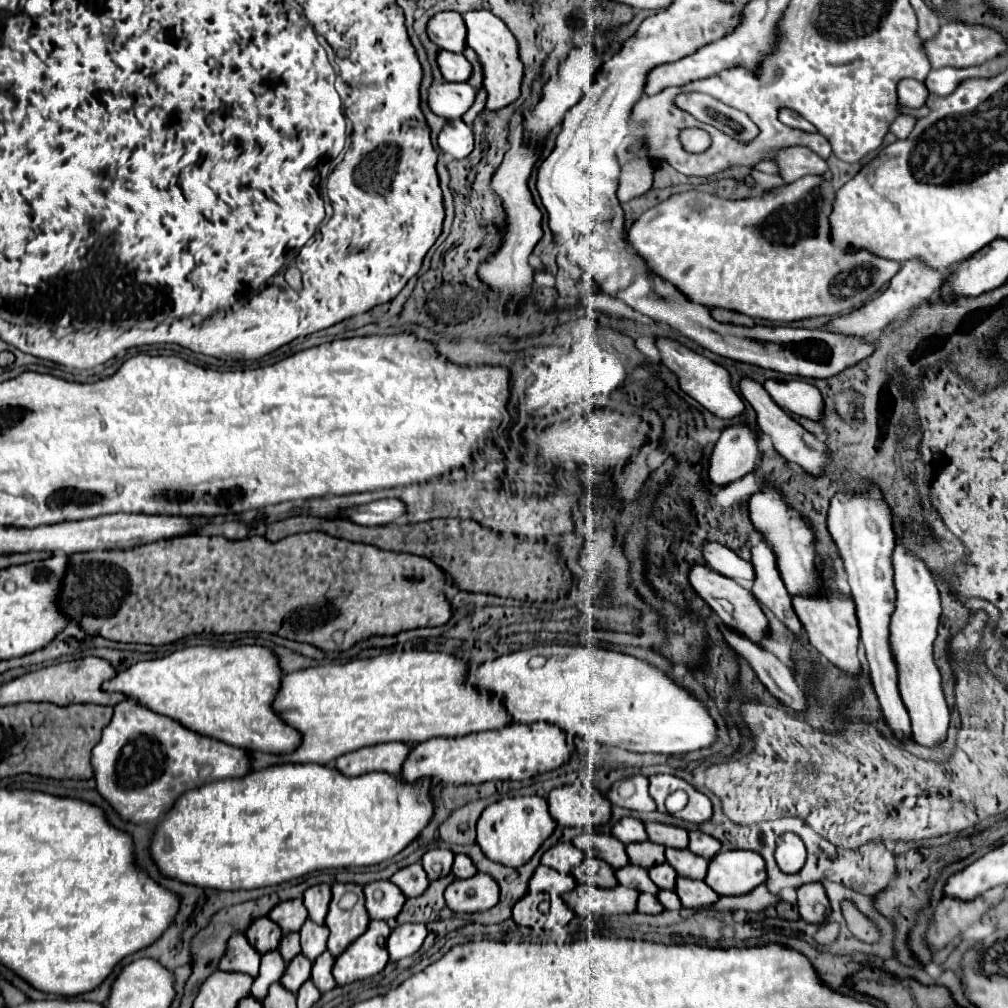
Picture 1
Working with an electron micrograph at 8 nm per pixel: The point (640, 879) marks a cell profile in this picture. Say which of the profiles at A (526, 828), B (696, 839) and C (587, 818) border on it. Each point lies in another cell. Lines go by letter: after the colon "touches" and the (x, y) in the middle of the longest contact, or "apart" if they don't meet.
A: apart
B: apart
C: apart

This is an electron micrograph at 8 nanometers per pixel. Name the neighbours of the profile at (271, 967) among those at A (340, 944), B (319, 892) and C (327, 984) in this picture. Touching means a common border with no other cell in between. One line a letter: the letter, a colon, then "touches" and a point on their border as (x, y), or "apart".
A: apart
B: apart
C: apart

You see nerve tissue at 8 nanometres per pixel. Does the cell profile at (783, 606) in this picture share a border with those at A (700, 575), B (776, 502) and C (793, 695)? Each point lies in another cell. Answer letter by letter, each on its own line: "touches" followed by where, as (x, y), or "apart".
A: touches (757, 600)
B: touches (778, 567)
C: apart

